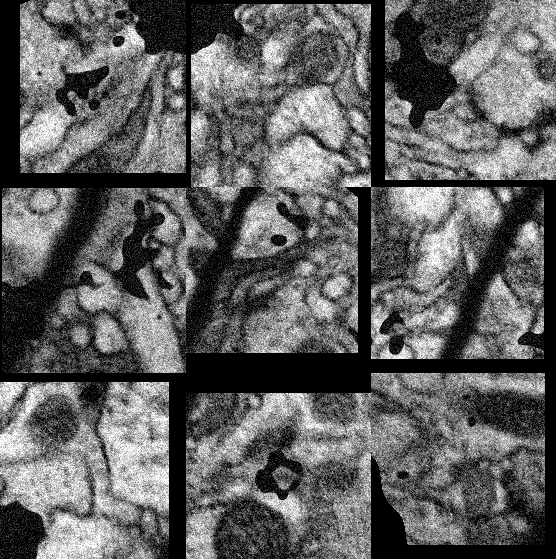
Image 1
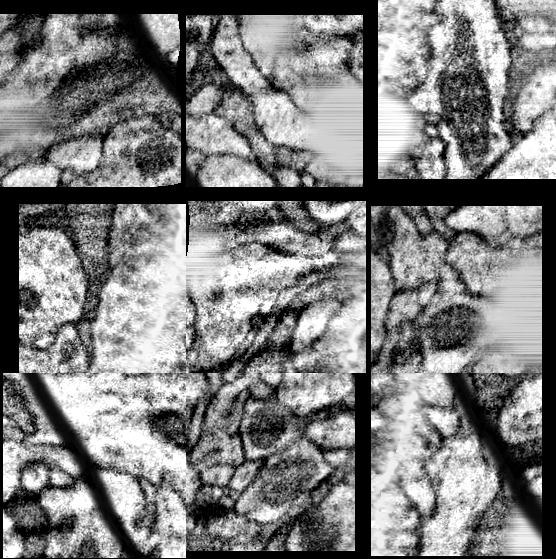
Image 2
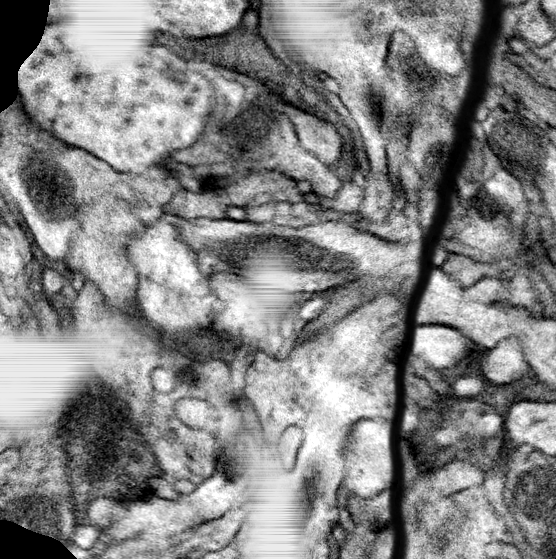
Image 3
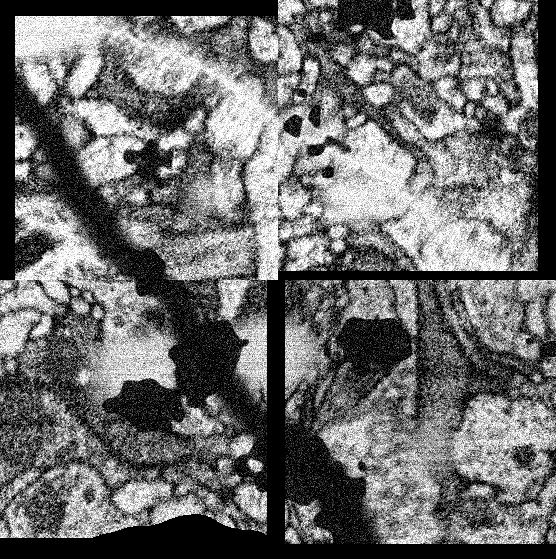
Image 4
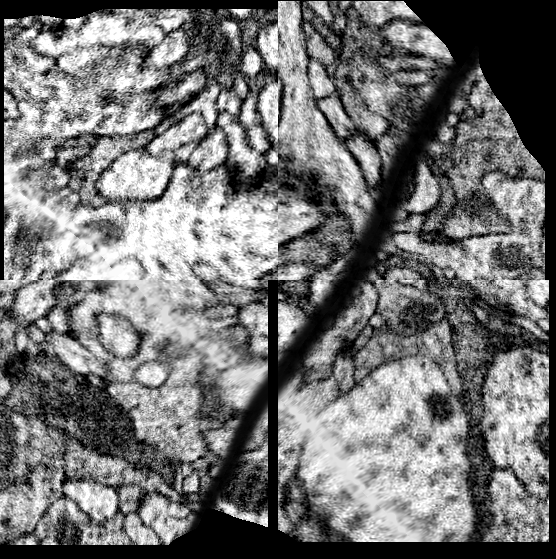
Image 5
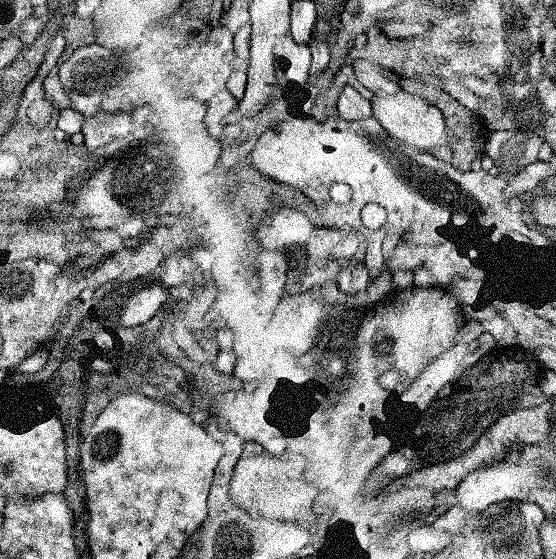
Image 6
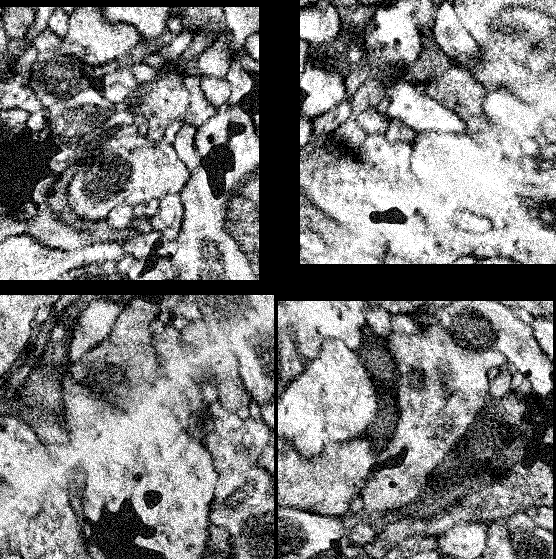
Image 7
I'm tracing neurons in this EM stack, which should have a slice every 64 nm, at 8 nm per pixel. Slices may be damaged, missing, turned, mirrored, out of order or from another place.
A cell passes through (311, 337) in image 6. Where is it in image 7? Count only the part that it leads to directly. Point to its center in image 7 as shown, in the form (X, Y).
(332, 315)

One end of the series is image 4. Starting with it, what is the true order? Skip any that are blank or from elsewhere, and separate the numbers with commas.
4, 2, 7, 3, 5, 1, 6

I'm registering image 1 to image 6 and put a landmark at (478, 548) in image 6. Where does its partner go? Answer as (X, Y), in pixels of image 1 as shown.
(28, 71)

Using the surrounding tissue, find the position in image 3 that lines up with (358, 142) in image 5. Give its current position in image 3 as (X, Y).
(442, 254)

